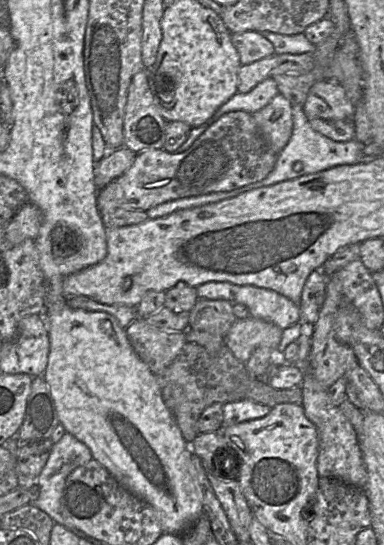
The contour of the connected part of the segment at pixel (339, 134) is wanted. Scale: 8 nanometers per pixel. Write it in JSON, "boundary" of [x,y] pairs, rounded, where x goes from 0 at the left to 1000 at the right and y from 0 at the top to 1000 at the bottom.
{"boundary":[[[820,152],[786,198],[807,231],[823,242],[875,261],[922,255],[924,198],[888,152]]]}

